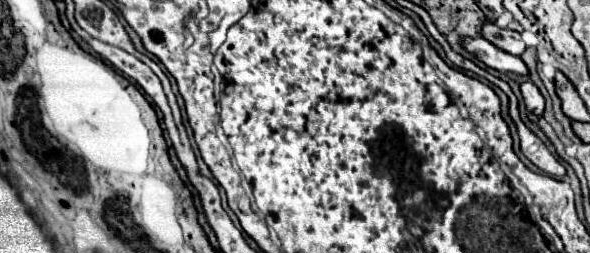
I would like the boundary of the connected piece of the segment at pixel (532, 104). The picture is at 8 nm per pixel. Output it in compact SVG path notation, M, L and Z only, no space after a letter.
M525 81L525 83L521 83L521 91L523 91L523 97L525 97L527 109L535 115L541 115L543 109L545 109L545 97L537 89L537 85L531 83L531 81Z

